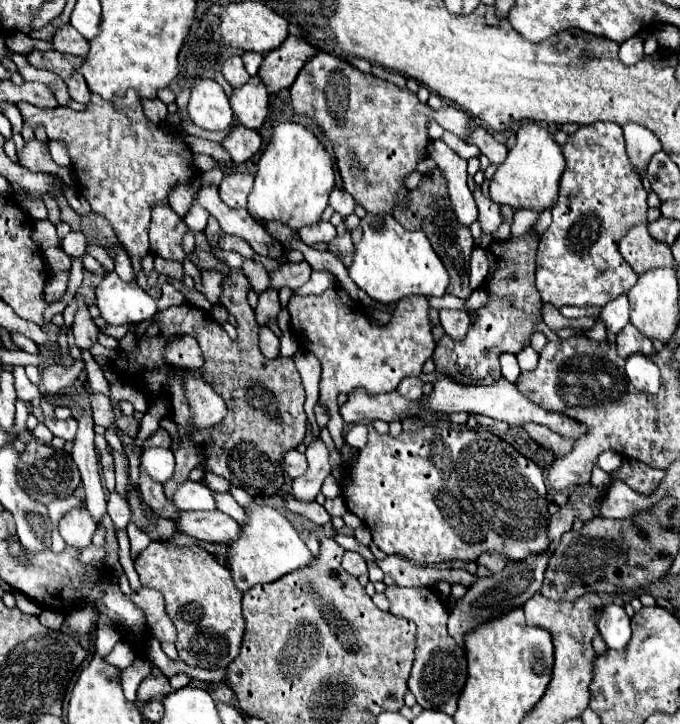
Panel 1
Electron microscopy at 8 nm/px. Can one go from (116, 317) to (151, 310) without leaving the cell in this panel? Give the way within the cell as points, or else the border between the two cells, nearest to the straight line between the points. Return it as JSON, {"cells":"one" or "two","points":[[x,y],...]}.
{"cells":"one","points":[[135,303]]}

